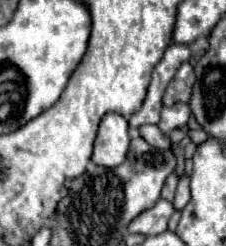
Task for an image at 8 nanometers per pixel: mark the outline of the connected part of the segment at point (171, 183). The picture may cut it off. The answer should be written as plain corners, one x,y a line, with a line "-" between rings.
175,173
167,177
165,187
163,187
163,191
161,191
161,197
163,197
163,199
173,201
173,195
175,195
175,189
177,189
177,181
179,181
179,179
177,179
177,175
175,175

